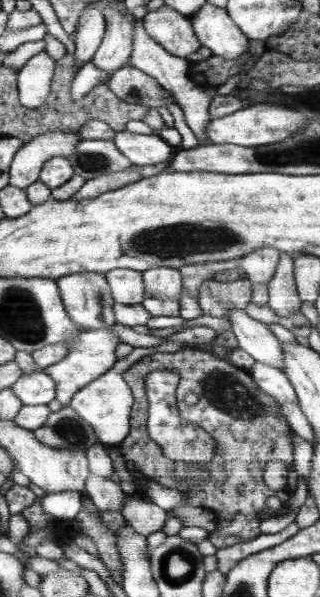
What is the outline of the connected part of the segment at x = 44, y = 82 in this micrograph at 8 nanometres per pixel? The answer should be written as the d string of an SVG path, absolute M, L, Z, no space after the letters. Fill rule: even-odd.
M46 51L34 54L18 72L18 99L27 108L40 107L49 96L55 60Z

